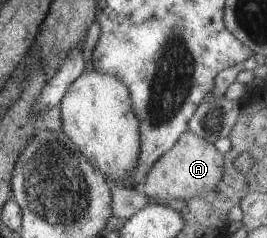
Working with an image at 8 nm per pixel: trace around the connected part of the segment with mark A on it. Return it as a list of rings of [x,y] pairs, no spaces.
[[[186,131],[149,168],[143,194],[159,204],[165,204],[167,200],[185,200],[203,195],[215,189],[223,173],[223,164],[223,155],[214,148],[213,144],[208,144],[203,138]]]

